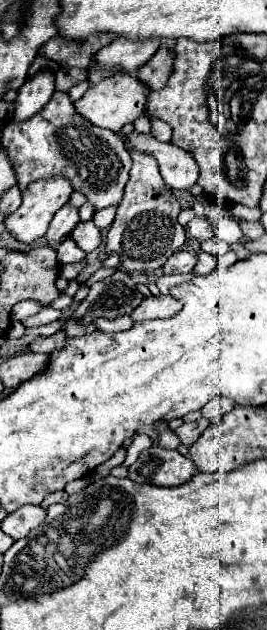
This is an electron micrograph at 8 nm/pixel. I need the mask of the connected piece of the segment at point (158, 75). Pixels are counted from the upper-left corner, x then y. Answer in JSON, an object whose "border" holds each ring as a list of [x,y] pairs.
{"border":[[[161,47],[143,67],[137,69],[135,77],[143,85],[147,85],[151,91],[157,91],[157,89],[165,87],[167,79],[173,73],[173,57],[175,57],[173,51],[167,51],[165,47]]]}

